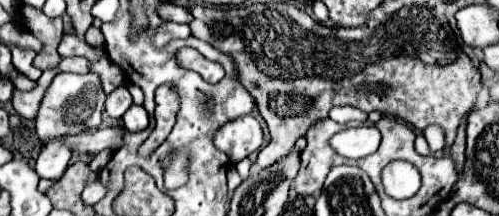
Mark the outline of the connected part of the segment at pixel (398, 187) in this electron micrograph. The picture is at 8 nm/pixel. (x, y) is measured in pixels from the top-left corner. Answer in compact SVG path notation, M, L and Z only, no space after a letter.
M393 161L389 163L383 173L383 187L385 191L395 199L407 199L413 197L419 191L421 177L419 171L407 163L407 161Z

